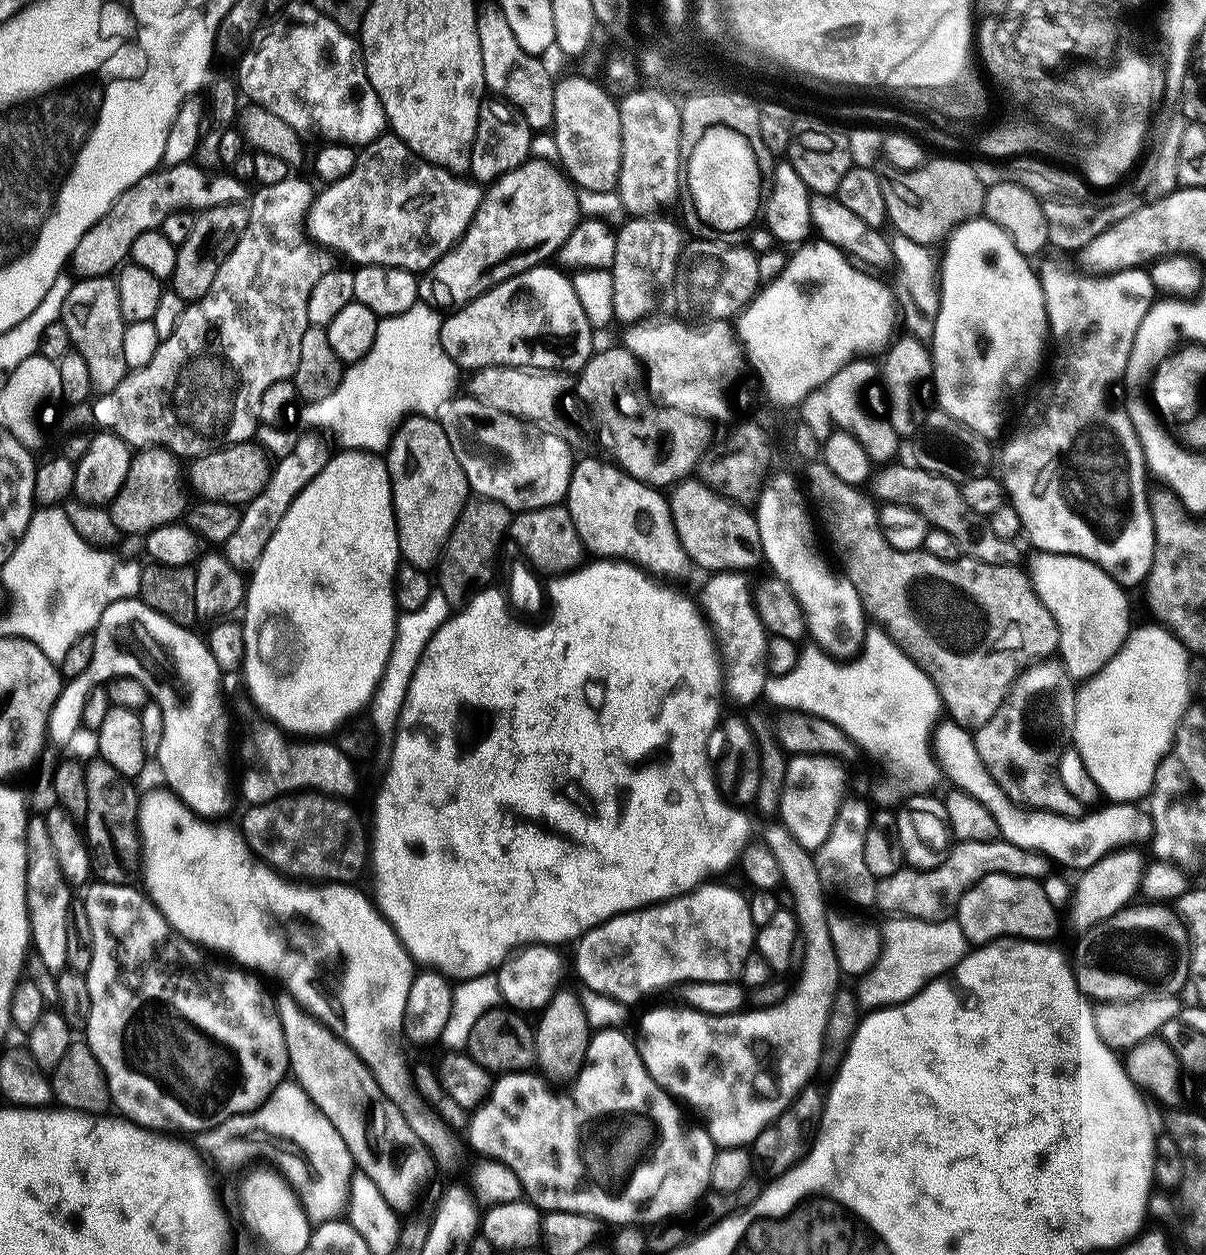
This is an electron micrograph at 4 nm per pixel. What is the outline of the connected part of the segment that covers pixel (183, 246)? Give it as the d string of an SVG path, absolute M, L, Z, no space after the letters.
M243 203L203 209L196 216L194 230L190 230L186 242L179 244L176 249L177 262L170 279L171 291L177 292L185 302L203 298L206 290L210 290L214 277L218 275L218 266L222 266L230 250L238 246L238 238L242 238L247 221L248 209Z

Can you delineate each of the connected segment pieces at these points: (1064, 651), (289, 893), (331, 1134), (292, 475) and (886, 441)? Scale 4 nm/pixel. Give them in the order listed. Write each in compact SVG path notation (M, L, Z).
M1039 551L1034 555L1031 566L1028 566L1029 579L1058 626L1057 653L1061 656L1061 667L1071 681L1083 682L1118 652L1132 631L1127 591L1088 559L1056 552Z
M170 790L163 791L143 793L140 796L142 884L146 889L148 899L154 902L154 906L158 906L158 910L164 915L170 927L179 936L186 937L190 943L201 945L213 953L221 952L224 955L221 957L227 958L229 961L235 962L239 967L251 970L253 973L273 972L274 975L280 976L281 980L288 986L286 988L287 993L295 997L304 1008L307 1008L312 1016L318 1017L327 1028L332 1029L341 1040L347 1042L358 1054L358 1058L362 1058L362 1062L368 1067L370 1074L374 1074L374 1082L378 1082L382 1094L386 1094L386 1098L390 1098L390 1102L394 1102L394 1106L398 1106L398 1110L402 1110L402 1118L406 1118L406 1123L410 1125L410 1130L414 1130L416 1137L425 1144L428 1148L428 1153L436 1157L438 1164L440 1162L442 1167L450 1167L452 1159L456 1156L457 1133L444 1123L439 1111L416 1091L416 1085L413 1083L413 1069L410 1065L408 1066L408 1060L404 1057L403 1050L400 1049L400 1036L402 1040L402 1033L404 1032L406 998L410 998L410 986L412 985L412 979L416 977L417 969L414 967L412 955L404 949L402 942L396 937L396 931L390 927L384 915L380 913L379 908L376 907L369 897L367 900L362 893L355 892L352 889L353 885L351 883L330 884L326 882L321 886L299 886L297 883L289 882L280 876L279 873L256 859L256 855L248 849L248 843L244 840L243 835L235 827L232 827L233 829L218 828L214 825L217 823L209 822L207 819L191 812Z
M295 1082L279 1084L259 1108L246 1114L238 1114L212 1129L210 1139L212 1139L212 1152L220 1159L220 1164L224 1168L232 1168L239 1160L250 1160L254 1156L265 1156L266 1159L273 1160L268 1162L274 1165L275 1171L279 1172L296 1192L304 1213L313 1225L337 1219L345 1211L348 1185L354 1175L352 1155L350 1150L346 1150L346 1142L342 1142L342 1134L334 1130L330 1118L326 1118L326 1114L322 1114L322 1110L314 1106L312 1099L304 1093L299 1084Z
M304 436L277 462L276 466L274 464L269 471L266 486L250 503L243 505L238 530L234 530L234 534L225 545L225 555L233 564L255 565L262 550L266 550L266 542L270 542L270 534L274 534L278 522L282 522L282 514L290 510L290 502L294 502L294 498L298 498L298 494L302 494L308 483L322 471L329 455L329 449L324 449L324 444L318 437Z
M854 358L846 366L842 366L842 370L838 370L838 374L834 374L834 378L830 378L824 383L822 395L826 400L826 410L830 413L833 425L837 429L854 434L854 438L858 438L858 442L862 442L862 448L866 450L866 454L870 454L873 465L884 466L887 460L892 459L896 451L899 450L902 444L902 437L894 430L894 426L890 426L890 422L883 415L875 416L870 409L864 405L864 387L871 382L872 379L877 379L878 364L870 360L872 358Z

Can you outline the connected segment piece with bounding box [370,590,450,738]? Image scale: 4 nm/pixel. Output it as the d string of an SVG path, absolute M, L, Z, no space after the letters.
M433 590L430 598L426 598L423 606L418 610L400 612L396 618L396 637L394 646L390 650L390 658L386 662L386 670L382 674L376 693L372 695L370 713L372 712L371 727L377 737L395 737L396 727L402 714L402 706L406 702L406 694L410 690L410 678L414 678L414 670L418 670L418 662L434 634L438 634L438 626L448 621L450 609L446 598L438 590Z

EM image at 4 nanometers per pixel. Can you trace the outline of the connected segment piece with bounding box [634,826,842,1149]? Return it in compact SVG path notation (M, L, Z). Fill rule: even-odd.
M782 826L777 827L776 841L770 844L782 870L783 887L792 892L798 932L805 940L805 961L798 969L796 984L791 985L788 997L773 1008L756 1008L715 1016L699 1012L696 1008L652 1008L640 1016L640 1029L634 1032L636 1049L654 1082L664 1088L681 1105L693 1108L702 1119L702 1127L710 1134L717 1149L743 1148L751 1145L762 1130L774 1123L791 1106L794 1098L813 1079L816 1068L821 1067L820 1053L824 1050L826 1018L830 1002L842 986L842 973L834 952L833 939L827 925L829 905L824 905L826 893L818 878L813 853L803 848Z

